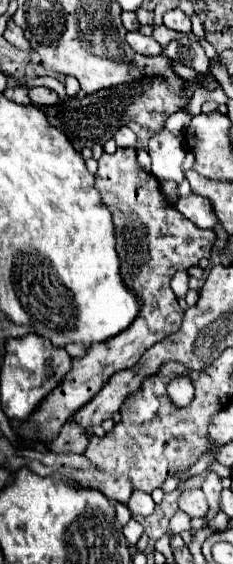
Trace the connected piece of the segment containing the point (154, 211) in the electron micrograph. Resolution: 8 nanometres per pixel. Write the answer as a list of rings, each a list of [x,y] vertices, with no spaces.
[[[117,148],[115,154],[103,152],[99,170],[95,174],[95,188],[101,194],[101,202],[113,214],[117,254],[121,258],[121,278],[125,286],[139,296],[139,318],[135,318],[135,322],[123,330],[123,334],[89,346],[83,358],[73,358],[67,378],[63,378],[63,382],[51,390],[47,398],[43,398],[43,402],[39,402],[35,414],[31,414],[31,418],[25,420],[23,428],[17,432],[21,438],[21,448],[55,438],[61,426],[81,406],[85,406],[115,372],[135,366],[149,346],[179,330],[183,322],[183,310],[169,282],[175,272],[189,270],[191,266],[197,266],[201,258],[209,258],[215,244],[213,230],[197,228],[171,202],[167,202],[159,180],[139,166],[135,148]]]

